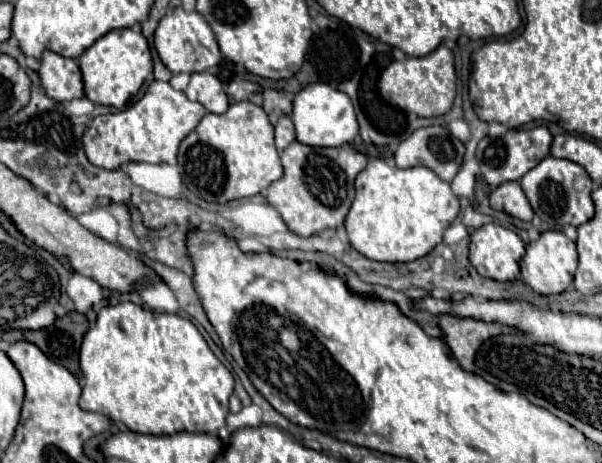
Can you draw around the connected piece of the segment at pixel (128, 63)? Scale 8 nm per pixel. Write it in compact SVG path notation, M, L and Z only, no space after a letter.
M131 28L107 32L91 48L87 48L77 58L77 62L83 76L85 98L89 98L93 104L105 104L115 108L123 108L129 102L129 98L133 98L139 92L145 78L153 72L147 40L141 32L135 32Z

